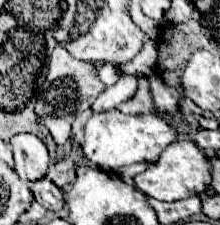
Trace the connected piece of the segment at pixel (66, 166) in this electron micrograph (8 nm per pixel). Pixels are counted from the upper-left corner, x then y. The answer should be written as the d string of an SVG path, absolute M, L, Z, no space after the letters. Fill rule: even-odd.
M62 159L62 161L54 163L54 165L50 165L46 179L50 179L54 185L58 185L62 189L64 185L74 183L74 179L76 179L74 169L76 169L76 165L74 165L72 159Z

